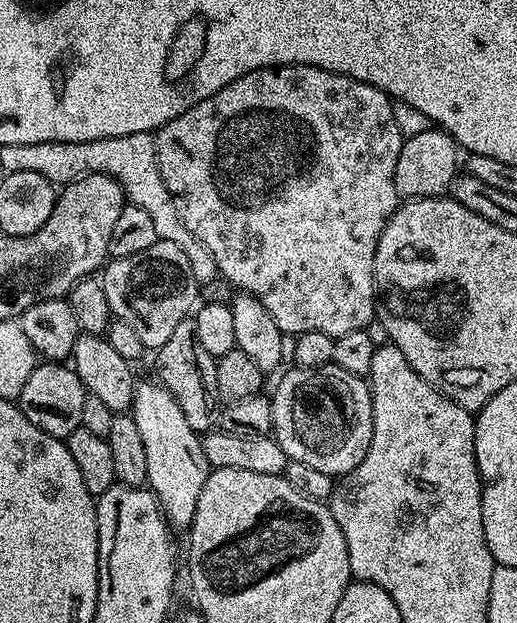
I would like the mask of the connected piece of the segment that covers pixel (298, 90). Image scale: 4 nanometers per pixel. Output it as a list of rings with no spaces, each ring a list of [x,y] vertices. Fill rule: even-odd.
[[[281,65],[278,67],[261,67],[258,71],[252,71],[249,75],[243,75],[241,79],[235,79],[233,83],[227,83],[218,93],[214,93],[209,99],[204,99],[196,103],[186,113],[171,119],[165,123],[159,131],[155,132],[156,137],[156,164],[162,173],[162,181],[166,181],[166,189],[170,189],[170,197],[174,197],[174,205],[178,209],[178,217],[186,221],[186,229],[210,249],[210,257],[214,257],[219,278],[225,284],[231,285],[237,292],[252,295],[258,301],[262,301],[262,306],[266,308],[266,313],[274,317],[274,325],[283,331],[285,335],[298,336],[302,333],[326,333],[331,339],[337,339],[342,333],[354,333],[362,331],[367,327],[368,322],[376,318],[376,286],[374,285],[374,253],[378,249],[378,237],[382,237],[382,229],[390,221],[398,206],[398,196],[394,185],[394,169],[398,165],[398,153],[404,144],[405,135],[398,129],[398,121],[394,121],[393,100],[389,99],[388,94],[379,91],[374,85],[363,83],[357,79],[352,79],[349,75],[337,75],[335,71],[323,71],[321,67],[305,67],[303,65]]]

